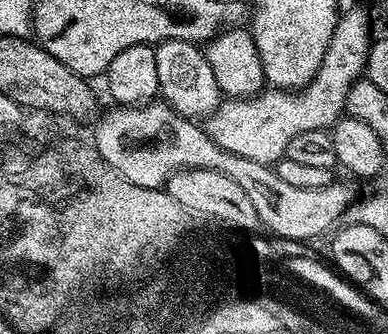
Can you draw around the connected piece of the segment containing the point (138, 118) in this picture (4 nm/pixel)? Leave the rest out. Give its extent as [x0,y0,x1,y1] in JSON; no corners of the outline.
[113,101,356,241]

